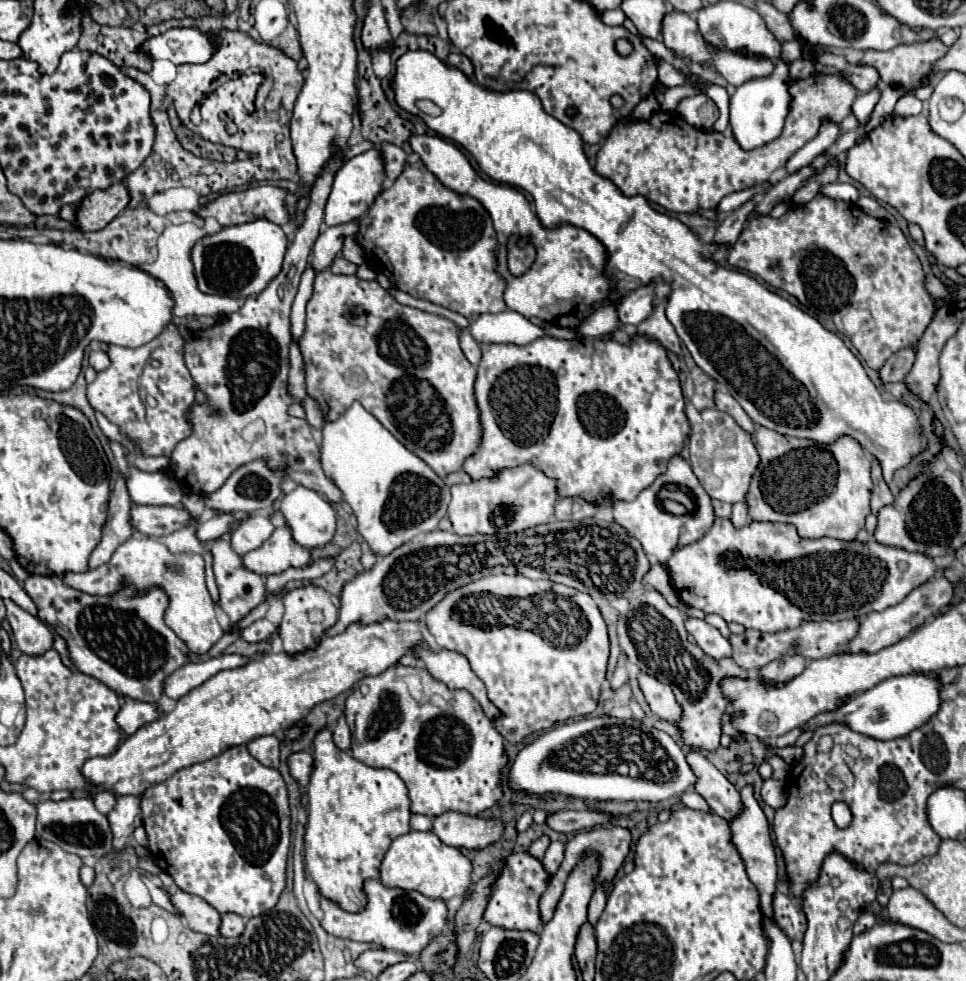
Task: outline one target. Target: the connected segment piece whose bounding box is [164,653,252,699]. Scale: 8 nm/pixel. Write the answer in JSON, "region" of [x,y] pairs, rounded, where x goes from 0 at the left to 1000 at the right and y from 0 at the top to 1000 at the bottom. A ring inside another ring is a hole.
{"region":[[[229,666],[213,674],[193,676],[190,680],[182,682],[170,694],[170,706],[176,713],[186,713],[199,700],[203,700],[203,696],[211,696],[211,692],[215,692],[215,688],[224,688],[224,684],[232,684],[232,682],[240,682],[240,680],[251,680],[253,676],[259,676],[259,674],[261,674],[259,670],[251,670],[244,666]]]}

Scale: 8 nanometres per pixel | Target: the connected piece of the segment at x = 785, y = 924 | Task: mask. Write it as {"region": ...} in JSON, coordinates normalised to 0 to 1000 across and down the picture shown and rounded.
{"region":[[[803,908],[801,939],[816,957],[830,959],[830,955],[834,951],[834,933],[832,933],[830,925],[820,920],[820,916],[810,908]]]}

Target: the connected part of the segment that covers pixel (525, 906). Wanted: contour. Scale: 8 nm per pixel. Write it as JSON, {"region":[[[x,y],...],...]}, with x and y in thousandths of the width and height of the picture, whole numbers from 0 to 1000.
{"region":[[[532,870],[522,878],[522,886],[518,896],[513,898],[509,916],[505,918],[501,939],[522,947],[540,947],[540,949],[557,949],[559,945],[559,931],[557,931],[557,916],[565,908],[567,890],[563,888],[557,876],[551,876],[547,870]]]}

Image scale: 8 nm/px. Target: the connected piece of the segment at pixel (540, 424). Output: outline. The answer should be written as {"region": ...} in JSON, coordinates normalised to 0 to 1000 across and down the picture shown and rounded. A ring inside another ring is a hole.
{"region":[[[663,341],[656,344],[654,352],[642,352],[638,348],[621,348],[621,346],[594,346],[594,348],[582,348],[582,346],[555,346],[547,352],[530,352],[530,350],[501,350],[499,352],[499,368],[495,372],[495,384],[491,390],[491,405],[497,419],[497,433],[499,433],[499,445],[495,458],[480,470],[478,478],[489,486],[497,488],[501,484],[511,484],[518,480],[518,476],[536,476],[538,472],[545,472],[551,468],[559,480],[565,484],[571,484],[580,492],[580,507],[592,507],[592,505],[605,505],[605,509],[613,509],[613,505],[621,505],[625,501],[634,503],[634,511],[646,509],[654,511],[663,501],[673,496],[679,486],[683,486],[689,480],[689,474],[696,464],[706,460],[708,448],[714,441],[714,431],[708,421],[708,407],[704,399],[702,382],[698,380],[689,358],[685,354],[679,354],[679,350],[667,350]]]}

